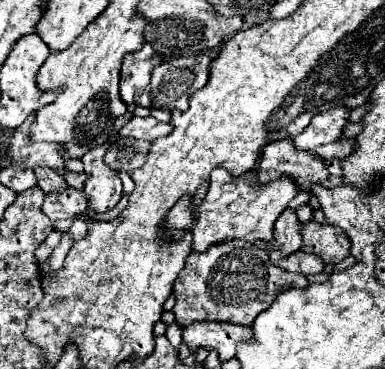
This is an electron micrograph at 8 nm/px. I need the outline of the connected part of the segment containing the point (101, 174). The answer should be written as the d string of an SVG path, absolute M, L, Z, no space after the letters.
M108 143L88 151L82 157L84 171L90 173L90 177L84 183L84 191L88 195L88 209L94 213L104 213L114 209L124 195L120 177L114 171L110 171L104 163L106 149L108 149Z

